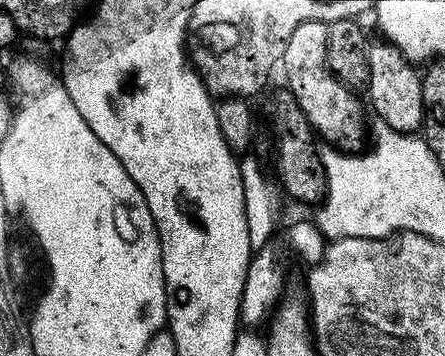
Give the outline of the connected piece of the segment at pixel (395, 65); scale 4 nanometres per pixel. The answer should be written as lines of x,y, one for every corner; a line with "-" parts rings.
387,40
373,41
368,48
370,80
366,87
372,110
383,125
403,134
416,134
424,125
424,101
422,100
422,74
397,46

